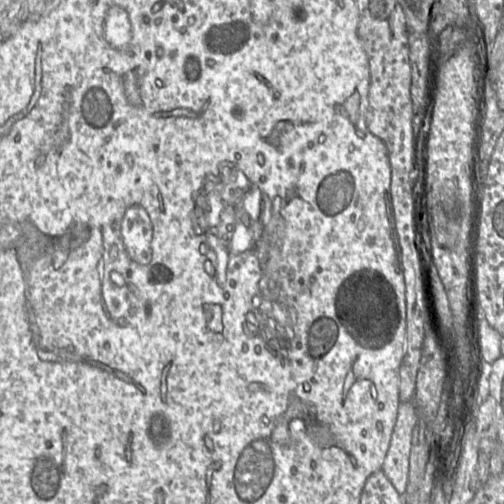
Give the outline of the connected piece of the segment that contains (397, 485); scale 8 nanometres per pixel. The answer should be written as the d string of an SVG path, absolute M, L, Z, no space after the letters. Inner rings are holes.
M400 402L381 470L401 496L408 483L412 431L417 422L418 412L413 402Z

